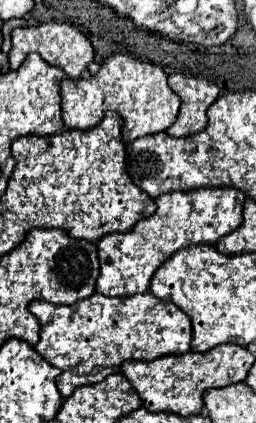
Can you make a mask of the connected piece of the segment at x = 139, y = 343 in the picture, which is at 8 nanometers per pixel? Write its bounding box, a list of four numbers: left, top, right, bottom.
[30,292,192,398]

